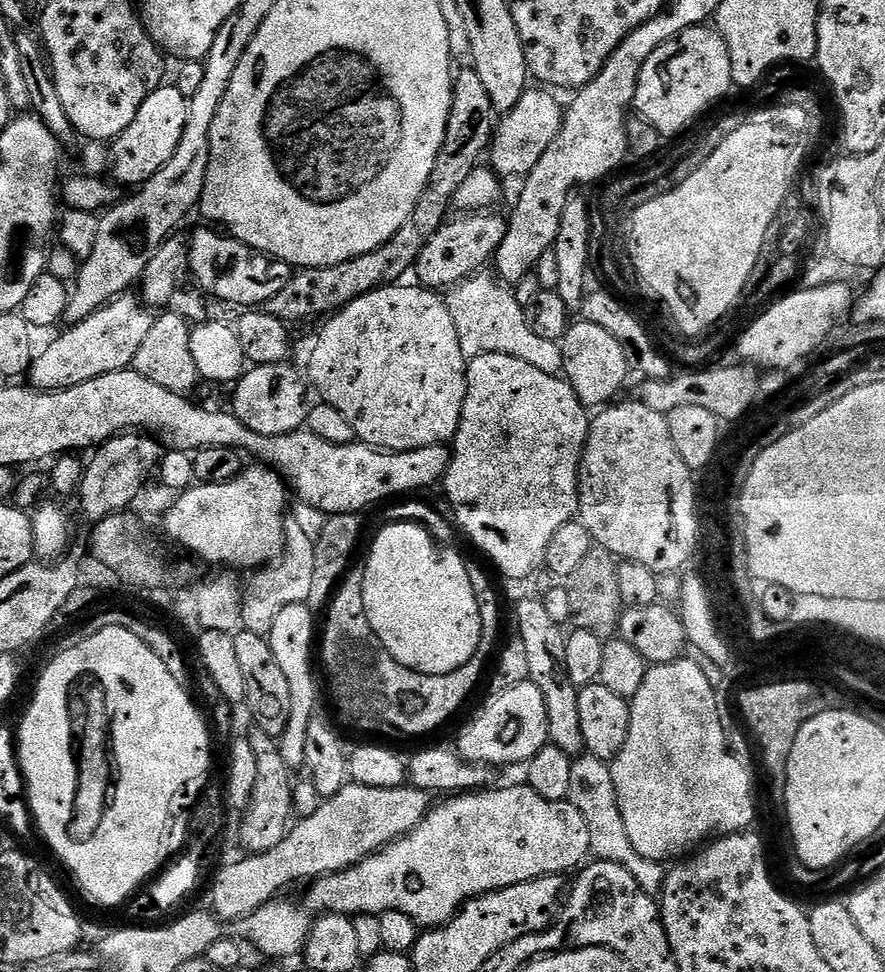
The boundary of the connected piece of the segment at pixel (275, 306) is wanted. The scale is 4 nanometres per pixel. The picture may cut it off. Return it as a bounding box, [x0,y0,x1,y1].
[266,66,498,326]

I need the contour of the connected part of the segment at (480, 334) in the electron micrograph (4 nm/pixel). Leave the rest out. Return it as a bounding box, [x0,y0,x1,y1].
[446,274,564,376]

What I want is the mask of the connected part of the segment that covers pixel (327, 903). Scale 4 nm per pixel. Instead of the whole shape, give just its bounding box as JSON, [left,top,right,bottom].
[308,784,590,929]

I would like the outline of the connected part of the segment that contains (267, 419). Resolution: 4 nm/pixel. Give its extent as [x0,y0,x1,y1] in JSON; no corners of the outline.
[231,362,310,436]

